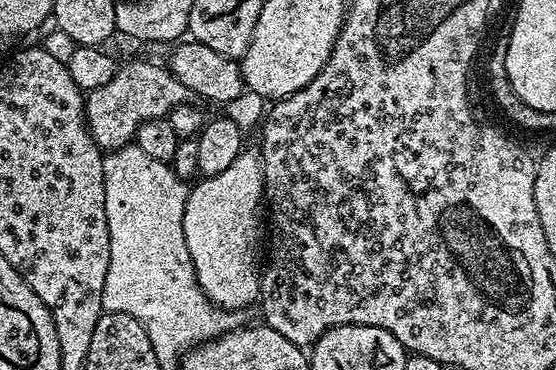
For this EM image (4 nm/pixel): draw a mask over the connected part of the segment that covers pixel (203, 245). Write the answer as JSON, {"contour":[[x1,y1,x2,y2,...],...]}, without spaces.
{"contour":[[244,148,243,151,237,156,237,160,233,160,233,164,229,164,229,168,225,168,225,172,217,172,217,176,209,176,208,178,200,177,198,181,196,181,188,189,187,191,187,203,185,204,185,216,183,217,183,231,185,232,185,248,189,248,189,256,193,260,193,268,195,269,195,275,197,276,197,280,199,281,199,286,205,292,205,296,209,299,214,306,221,307,222,310,230,310,232,312,240,312,239,310,243,310,246,306,256,305,258,296,259,296,259,280,261,277,261,246,259,250,259,210,261,214,261,207,265,202,265,195,263,193,263,159,260,157,258,153,255,154,251,151,251,148]]}

